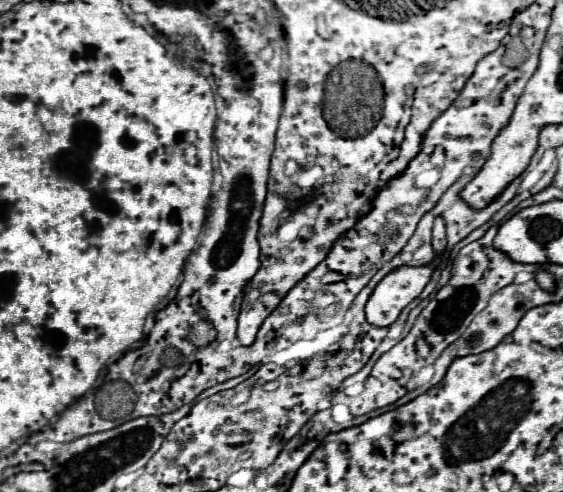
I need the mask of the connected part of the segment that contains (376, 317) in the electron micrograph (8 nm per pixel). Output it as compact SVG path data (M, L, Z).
M439 258L422 267L392 269L392 273L388 273L388 277L384 277L384 281L380 281L380 285L372 291L372 297L364 307L366 319L378 327L392 325L400 311L422 293L438 267Z

